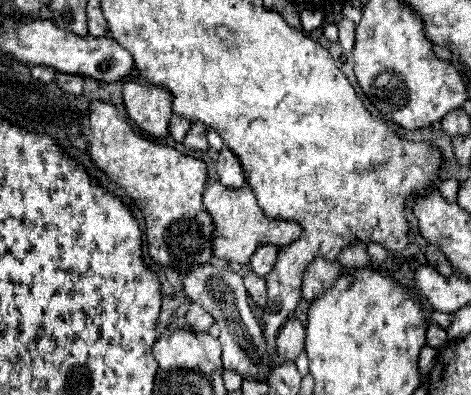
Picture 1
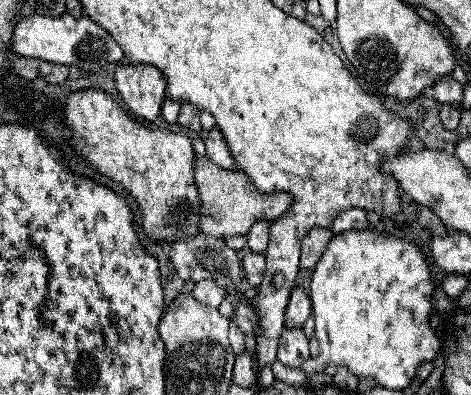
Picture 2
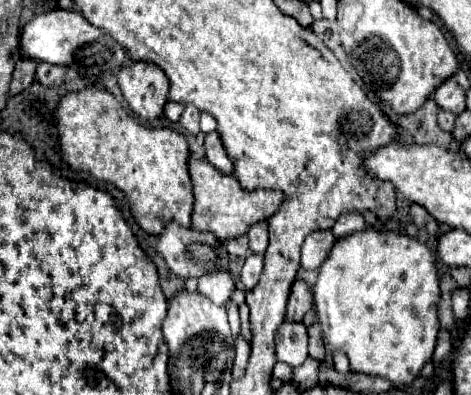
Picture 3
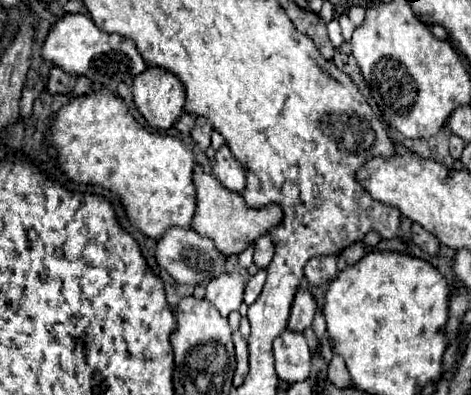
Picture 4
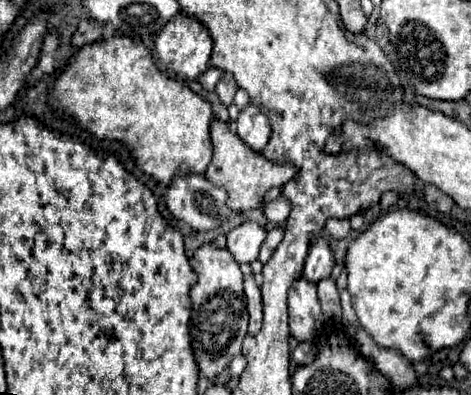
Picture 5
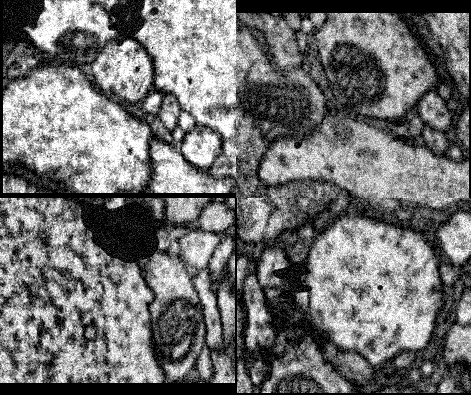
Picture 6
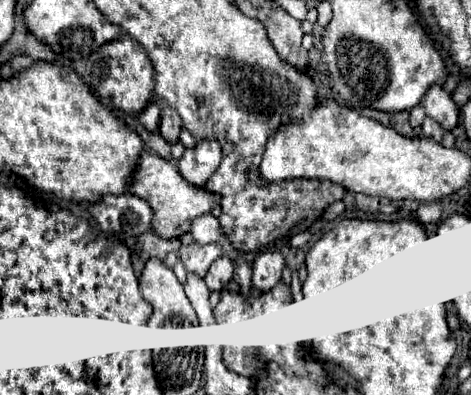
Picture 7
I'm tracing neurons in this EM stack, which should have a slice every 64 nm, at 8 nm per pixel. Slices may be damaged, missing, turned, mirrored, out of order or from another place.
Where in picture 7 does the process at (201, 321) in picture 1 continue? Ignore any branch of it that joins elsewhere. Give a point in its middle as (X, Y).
(197, 258)

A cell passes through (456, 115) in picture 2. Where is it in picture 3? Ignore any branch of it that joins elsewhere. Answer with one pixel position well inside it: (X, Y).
(446, 120)

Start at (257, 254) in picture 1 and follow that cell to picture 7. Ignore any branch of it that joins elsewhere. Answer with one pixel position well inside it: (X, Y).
(206, 230)

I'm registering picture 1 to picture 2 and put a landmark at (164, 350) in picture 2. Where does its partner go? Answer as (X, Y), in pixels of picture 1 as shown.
(158, 368)

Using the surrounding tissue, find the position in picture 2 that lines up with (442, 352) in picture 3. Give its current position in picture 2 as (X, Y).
(442, 352)

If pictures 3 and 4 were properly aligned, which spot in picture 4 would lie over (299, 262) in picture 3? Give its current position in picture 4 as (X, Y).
(304, 278)

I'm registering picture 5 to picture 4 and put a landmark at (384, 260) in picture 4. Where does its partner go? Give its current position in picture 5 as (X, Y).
(402, 221)

